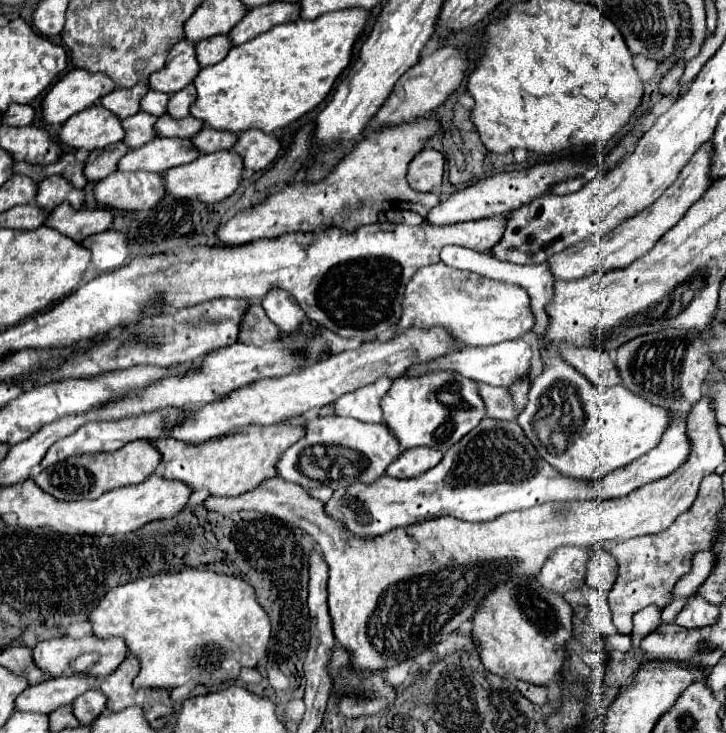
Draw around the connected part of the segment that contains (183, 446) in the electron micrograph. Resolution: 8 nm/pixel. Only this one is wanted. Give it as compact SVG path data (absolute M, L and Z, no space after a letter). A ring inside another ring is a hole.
M273 424L273 426L247 426L241 430L235 430L233 434L227 436L219 436L201 444L189 444L189 442L181 442L175 438L157 438L153 444L161 454L161 464L165 466L163 476L165 478L173 478L173 480L181 480L187 486L191 486L191 490L209 490L211 496L239 496L245 494L249 490L253 490L255 486L259 486L263 480L277 476L275 472L275 464L277 458L287 450L287 446L291 446L293 442L297 442L299 438L303 438L305 430L301 426L291 426L291 424Z

